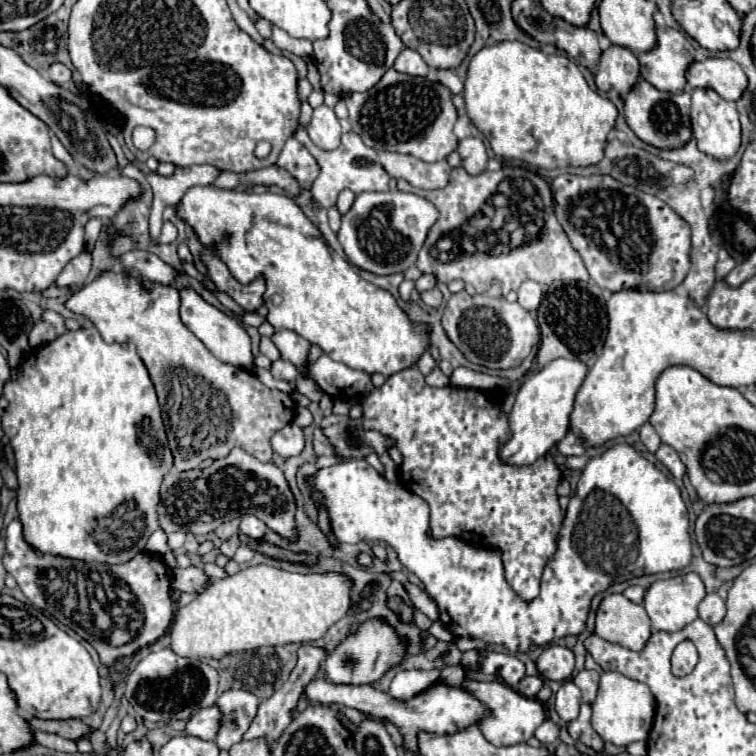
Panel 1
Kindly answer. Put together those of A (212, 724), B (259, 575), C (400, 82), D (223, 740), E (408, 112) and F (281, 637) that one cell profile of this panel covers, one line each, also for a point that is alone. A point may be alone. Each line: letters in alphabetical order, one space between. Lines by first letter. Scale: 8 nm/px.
A
B F
C E
D

